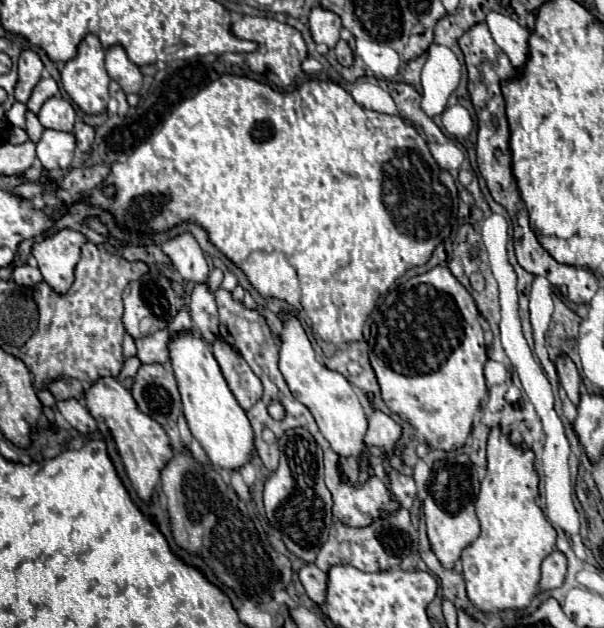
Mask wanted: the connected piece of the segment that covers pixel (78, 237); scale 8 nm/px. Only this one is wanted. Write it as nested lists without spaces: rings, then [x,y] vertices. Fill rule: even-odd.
[[[63,229],[33,245],[33,257],[39,263],[43,279],[61,295],[67,293],[75,281],[75,265],[83,243],[87,243],[83,233]]]

